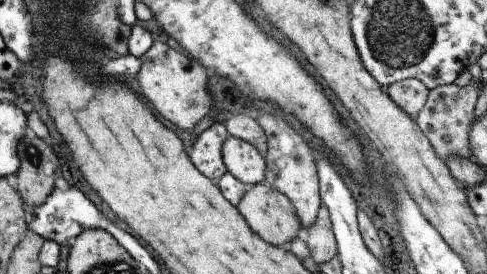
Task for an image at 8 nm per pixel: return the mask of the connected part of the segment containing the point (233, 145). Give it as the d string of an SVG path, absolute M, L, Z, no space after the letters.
M230 135L222 145L222 158L227 172L246 186L263 183L266 161L260 151L249 142Z

